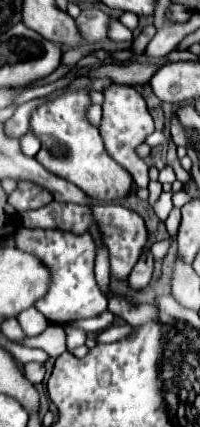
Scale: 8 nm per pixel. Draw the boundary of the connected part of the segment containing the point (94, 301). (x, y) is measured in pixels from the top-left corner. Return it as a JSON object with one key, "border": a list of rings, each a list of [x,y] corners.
{"border":[[[18,228],[16,230],[16,248],[38,256],[52,270],[52,284],[44,298],[36,302],[36,308],[48,318],[52,324],[66,324],[70,320],[82,320],[98,316],[106,310],[108,300],[100,292],[94,280],[94,242],[90,232],[68,234],[64,230],[32,230]]]}

